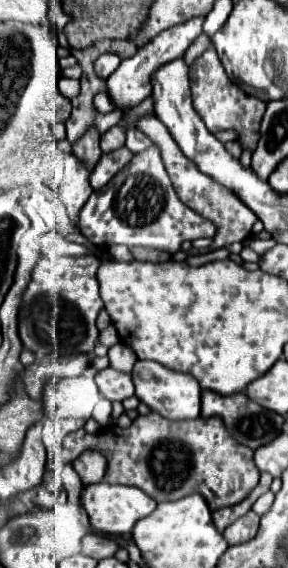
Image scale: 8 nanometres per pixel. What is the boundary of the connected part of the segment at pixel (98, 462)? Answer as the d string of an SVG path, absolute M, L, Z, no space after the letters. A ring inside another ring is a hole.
M84 451L74 463L74 471L82 479L84 485L88 483L100 483L106 471L106 457L98 451Z

